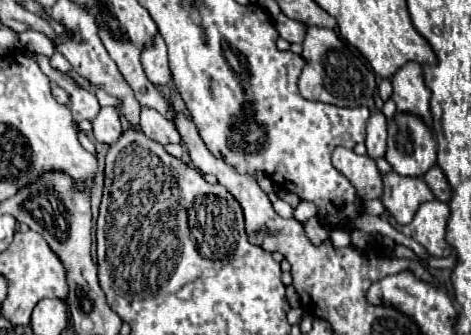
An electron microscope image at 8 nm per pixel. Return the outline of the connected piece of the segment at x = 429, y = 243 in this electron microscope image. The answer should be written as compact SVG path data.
M433 199L421 203L409 225L399 225L392 216L388 221L407 237L413 237L417 243L421 243L433 257L447 257L451 255L451 247L445 241L447 219L449 219L449 205Z

